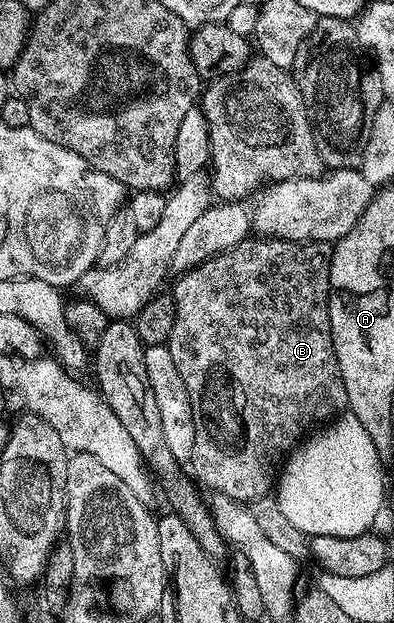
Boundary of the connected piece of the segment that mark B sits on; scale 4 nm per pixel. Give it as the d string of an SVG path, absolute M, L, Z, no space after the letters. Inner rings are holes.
M261 235L255 236L253 239L247 239L239 243L236 247L232 247L228 251L223 253L217 253L214 257L208 258L206 261L202 261L194 269L190 269L187 273L181 274L177 278L178 281L174 285L172 290L172 296L174 299L174 322L172 323L172 331L170 332L170 339L168 342L168 348L172 355L172 363L176 365L176 371L180 371L180 379L184 381L218 381L218 397L222 395L224 403L222 407L226 407L226 393L228 393L228 383L234 385L234 447L232 449L192 449L192 455L188 459L188 465L194 468L194 473L198 476L198 481L202 485L207 485L210 491L214 493L223 493L228 495L228 499L233 501L240 501L243 503L249 503L267 496L275 488L276 478L280 473L280 466L285 462L288 454L313 430L315 427L321 426L323 423L329 422L331 419L339 416L347 408L346 392L344 391L344 379L340 375L340 363L336 359L336 351L334 350L334 344L332 343L332 327L330 326L330 255L332 249L325 241L285 241L279 237L264 237Z

